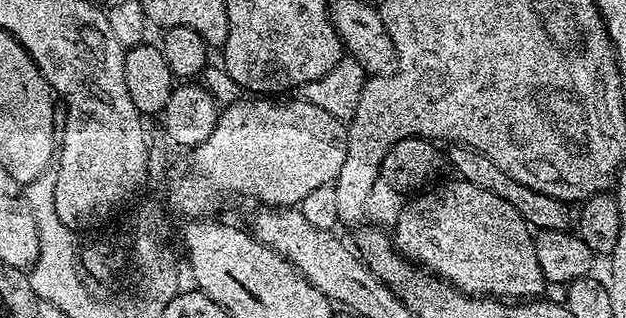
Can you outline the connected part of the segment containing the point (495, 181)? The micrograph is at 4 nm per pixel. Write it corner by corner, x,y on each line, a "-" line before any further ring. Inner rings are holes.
455,146
450,149
449,164
453,172
455,168
454,175
458,179
467,180
473,186
477,186
481,190
489,190
493,194
497,194
497,198
509,202
509,206
513,206
513,210
517,210
517,214
521,214
523,221
532,229
539,232
566,232
572,227
573,212
571,216
570,210
567,209
570,208
568,201
558,200
550,197
549,194
538,193
537,190
522,185
509,174
503,173
501,167
495,165
485,153
481,153
475,148

